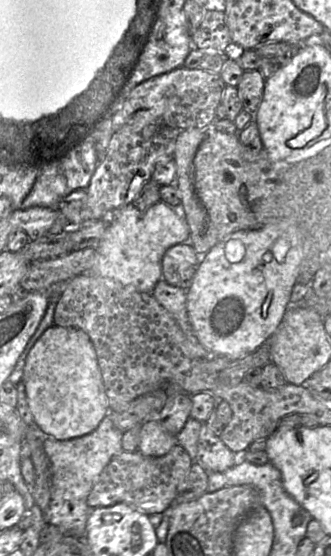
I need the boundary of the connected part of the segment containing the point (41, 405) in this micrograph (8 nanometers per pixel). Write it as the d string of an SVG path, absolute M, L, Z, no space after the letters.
M56 325L48 328L27 356L22 381L34 420L55 439L87 435L110 412L94 345L81 329Z

